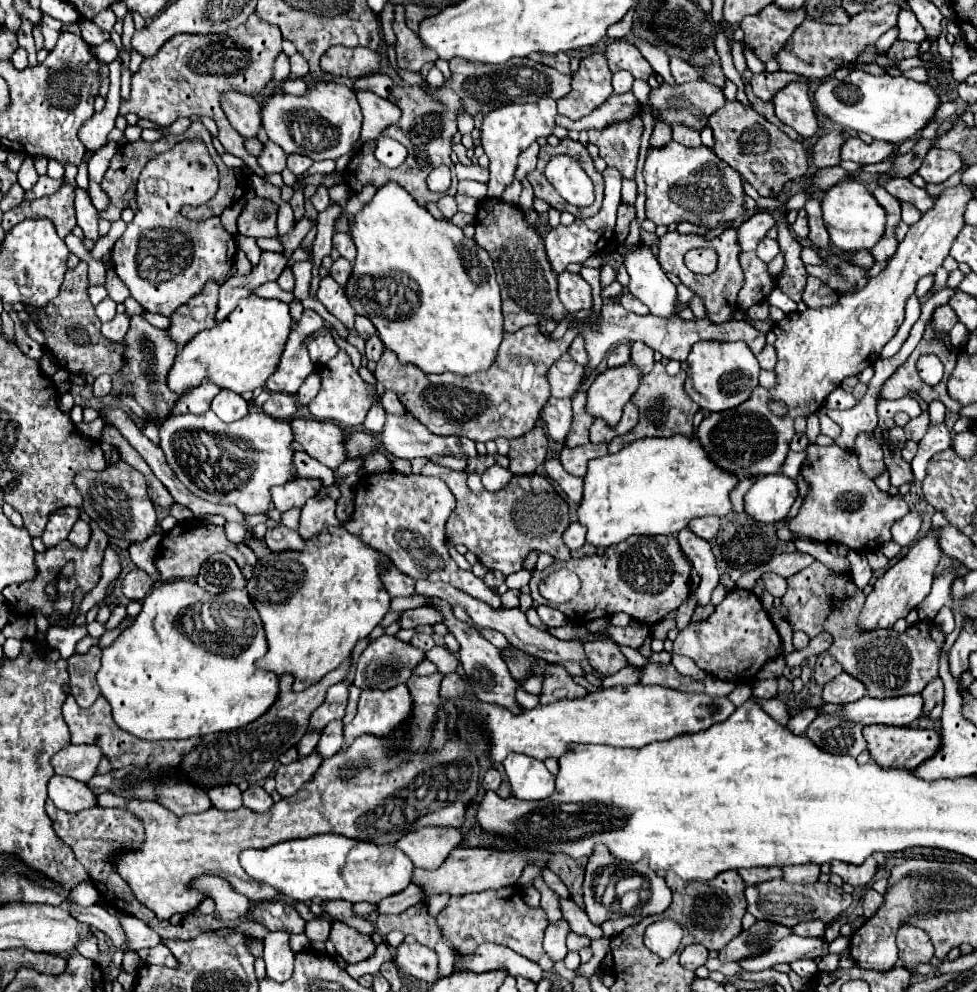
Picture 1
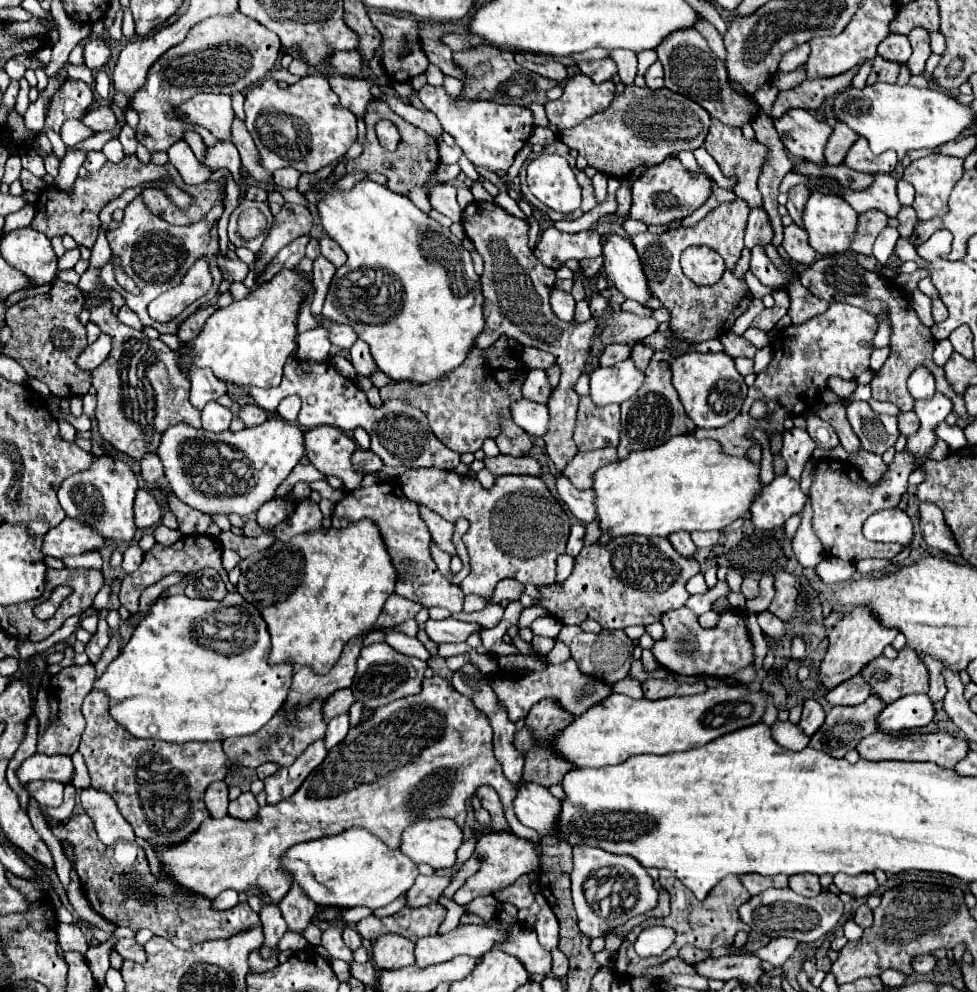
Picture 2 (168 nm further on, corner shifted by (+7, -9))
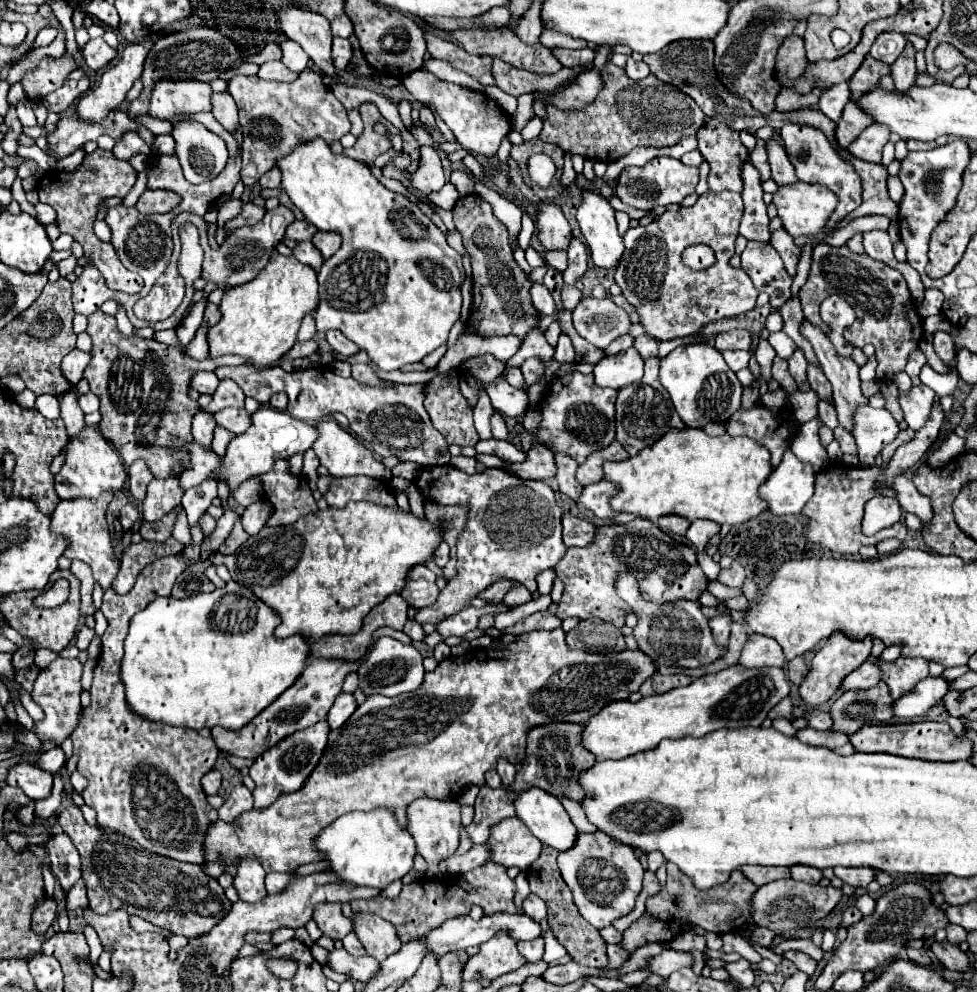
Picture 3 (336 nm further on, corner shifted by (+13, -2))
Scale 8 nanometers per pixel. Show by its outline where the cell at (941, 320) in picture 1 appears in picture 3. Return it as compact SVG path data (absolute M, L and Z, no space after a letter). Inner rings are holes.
M935 288L925 290L925 300L917 308L919 316L921 318L927 318L927 316L933 316L933 314L939 314L941 312L941 306L943 306L943 300L945 300L945 296L941 294L941 290L935 290Z

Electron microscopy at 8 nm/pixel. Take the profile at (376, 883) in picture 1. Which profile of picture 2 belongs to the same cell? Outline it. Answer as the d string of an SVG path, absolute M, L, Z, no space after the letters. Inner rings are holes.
M347 829L347 833L339 833L333 837L323 837L307 843L297 843L291 849L285 851L281 857L281 871L303 889L303 893L313 899L319 907L385 907L393 903L399 895L403 895L419 875L417 865L409 861L409 857L403 857L399 849L387 849L383 841L377 837L371 837L367 829Z

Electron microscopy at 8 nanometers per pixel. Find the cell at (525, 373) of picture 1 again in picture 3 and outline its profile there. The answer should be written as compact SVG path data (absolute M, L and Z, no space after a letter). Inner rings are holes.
M435 376L431 382L427 382L425 408L433 426L445 436L447 444L473 447L479 442L479 434L473 426L473 412L459 392L457 376L451 380Z

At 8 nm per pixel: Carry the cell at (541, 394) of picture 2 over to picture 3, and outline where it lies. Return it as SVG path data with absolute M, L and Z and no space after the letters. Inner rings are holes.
M509 368L509 370L505 372L505 380L507 380L513 388L523 388L523 386L525 386L523 374L521 374L519 368Z

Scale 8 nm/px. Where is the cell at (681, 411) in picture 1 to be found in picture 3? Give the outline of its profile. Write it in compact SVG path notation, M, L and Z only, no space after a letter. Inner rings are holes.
M647 358L645 360L645 374L639 382L629 384L619 390L617 396L617 414L615 414L615 424L617 424L617 440L625 446L625 450L635 456L643 448L655 444L659 438L663 438L669 430L685 428L683 420L675 412L671 398L667 390L659 382L659 360L657 358Z

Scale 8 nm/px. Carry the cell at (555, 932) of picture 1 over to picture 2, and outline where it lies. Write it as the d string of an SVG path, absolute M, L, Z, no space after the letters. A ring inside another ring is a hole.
M549 907L539 911L535 931L539 935L539 943L541 943L543 949L553 951L553 949L559 947L559 921Z

